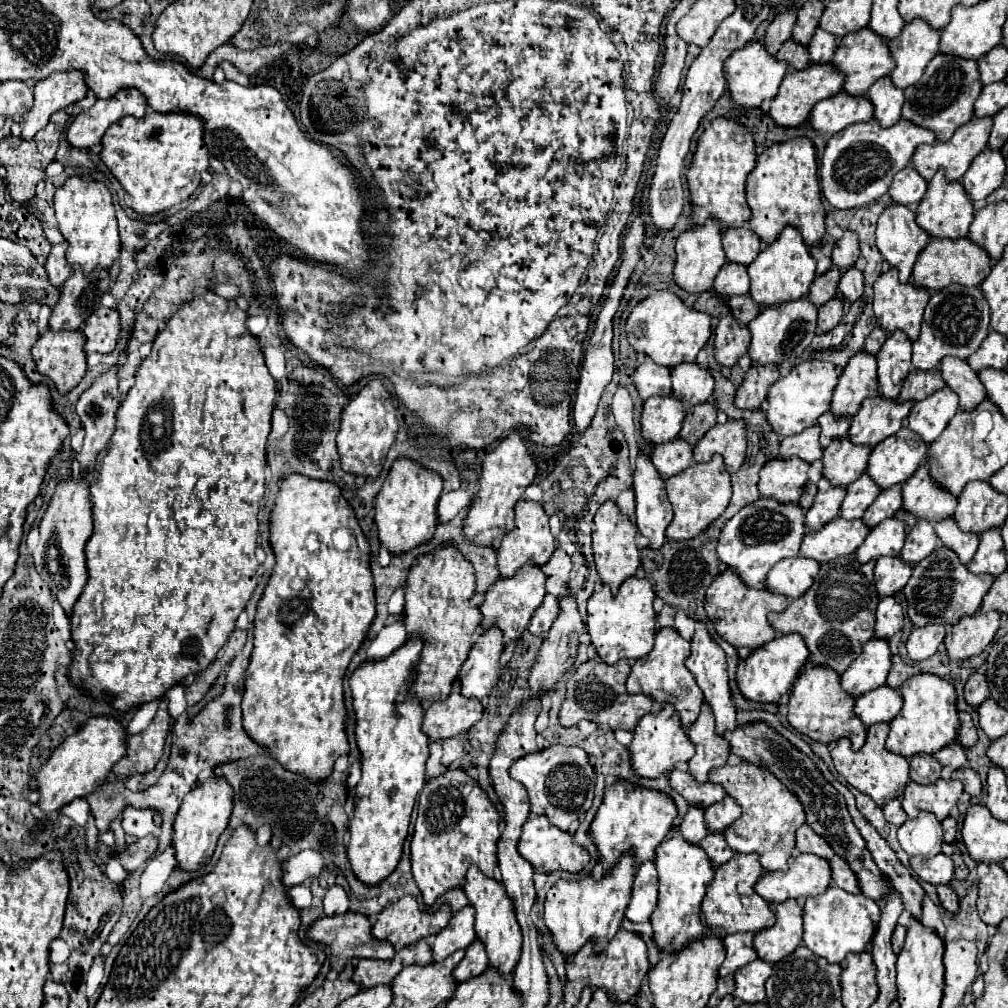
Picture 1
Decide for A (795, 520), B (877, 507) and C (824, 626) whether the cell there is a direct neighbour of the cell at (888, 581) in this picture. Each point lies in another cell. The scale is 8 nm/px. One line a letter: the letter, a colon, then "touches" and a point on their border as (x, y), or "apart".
A: apart
B: apart
C: touches (874, 581)

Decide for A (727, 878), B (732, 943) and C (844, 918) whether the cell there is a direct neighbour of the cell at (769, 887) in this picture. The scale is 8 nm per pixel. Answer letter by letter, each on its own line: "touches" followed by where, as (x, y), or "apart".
A: touches (759, 894)
B: apart
C: touches (817, 895)

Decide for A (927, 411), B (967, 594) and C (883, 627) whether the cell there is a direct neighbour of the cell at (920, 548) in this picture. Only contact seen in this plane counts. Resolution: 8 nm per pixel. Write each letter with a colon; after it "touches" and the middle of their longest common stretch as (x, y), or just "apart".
A: apart
B: touches (927, 556)
C: apart

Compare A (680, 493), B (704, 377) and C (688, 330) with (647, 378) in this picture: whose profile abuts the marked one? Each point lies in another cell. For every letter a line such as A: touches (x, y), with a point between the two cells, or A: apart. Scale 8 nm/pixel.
A: apart
B: touches (670, 382)
C: touches (658, 364)

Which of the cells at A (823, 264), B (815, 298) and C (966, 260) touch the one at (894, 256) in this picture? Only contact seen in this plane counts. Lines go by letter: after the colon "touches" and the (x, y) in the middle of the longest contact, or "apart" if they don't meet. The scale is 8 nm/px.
A: apart
B: apart
C: touches (916, 258)

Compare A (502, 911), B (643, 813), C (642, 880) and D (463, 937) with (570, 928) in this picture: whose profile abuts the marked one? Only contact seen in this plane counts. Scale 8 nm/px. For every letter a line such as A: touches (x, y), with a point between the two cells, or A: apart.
A: apart
B: touches (620, 858)
C: touches (630, 891)
D: apart

